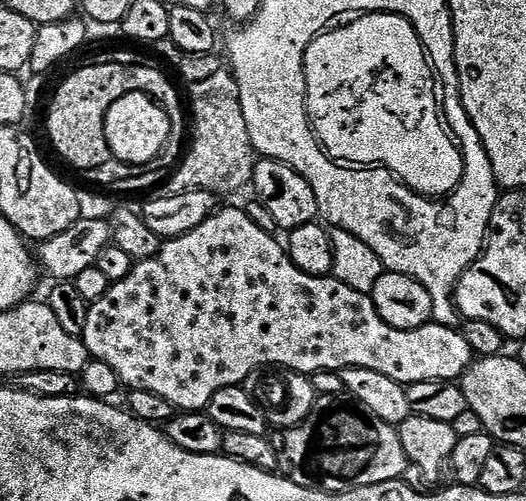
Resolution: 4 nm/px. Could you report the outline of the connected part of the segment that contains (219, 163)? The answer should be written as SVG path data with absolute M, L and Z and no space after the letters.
M222 68L219 72L215 72L215 76L210 76L209 79L202 82L194 82L188 87L189 98L193 101L193 110L191 106L191 126L193 122L193 147L189 150L189 155L185 158L185 163L178 168L173 174L173 179L163 187L166 194L178 194L179 192L191 192L192 190L206 190L212 194L218 196L224 196L224 194L233 194L236 190L241 190L250 185L253 181L253 170L258 164L259 158L253 149L251 144L251 132L247 132L247 120L243 120L243 104L241 103L241 97L239 96L239 84L234 80L232 73L228 69Z

